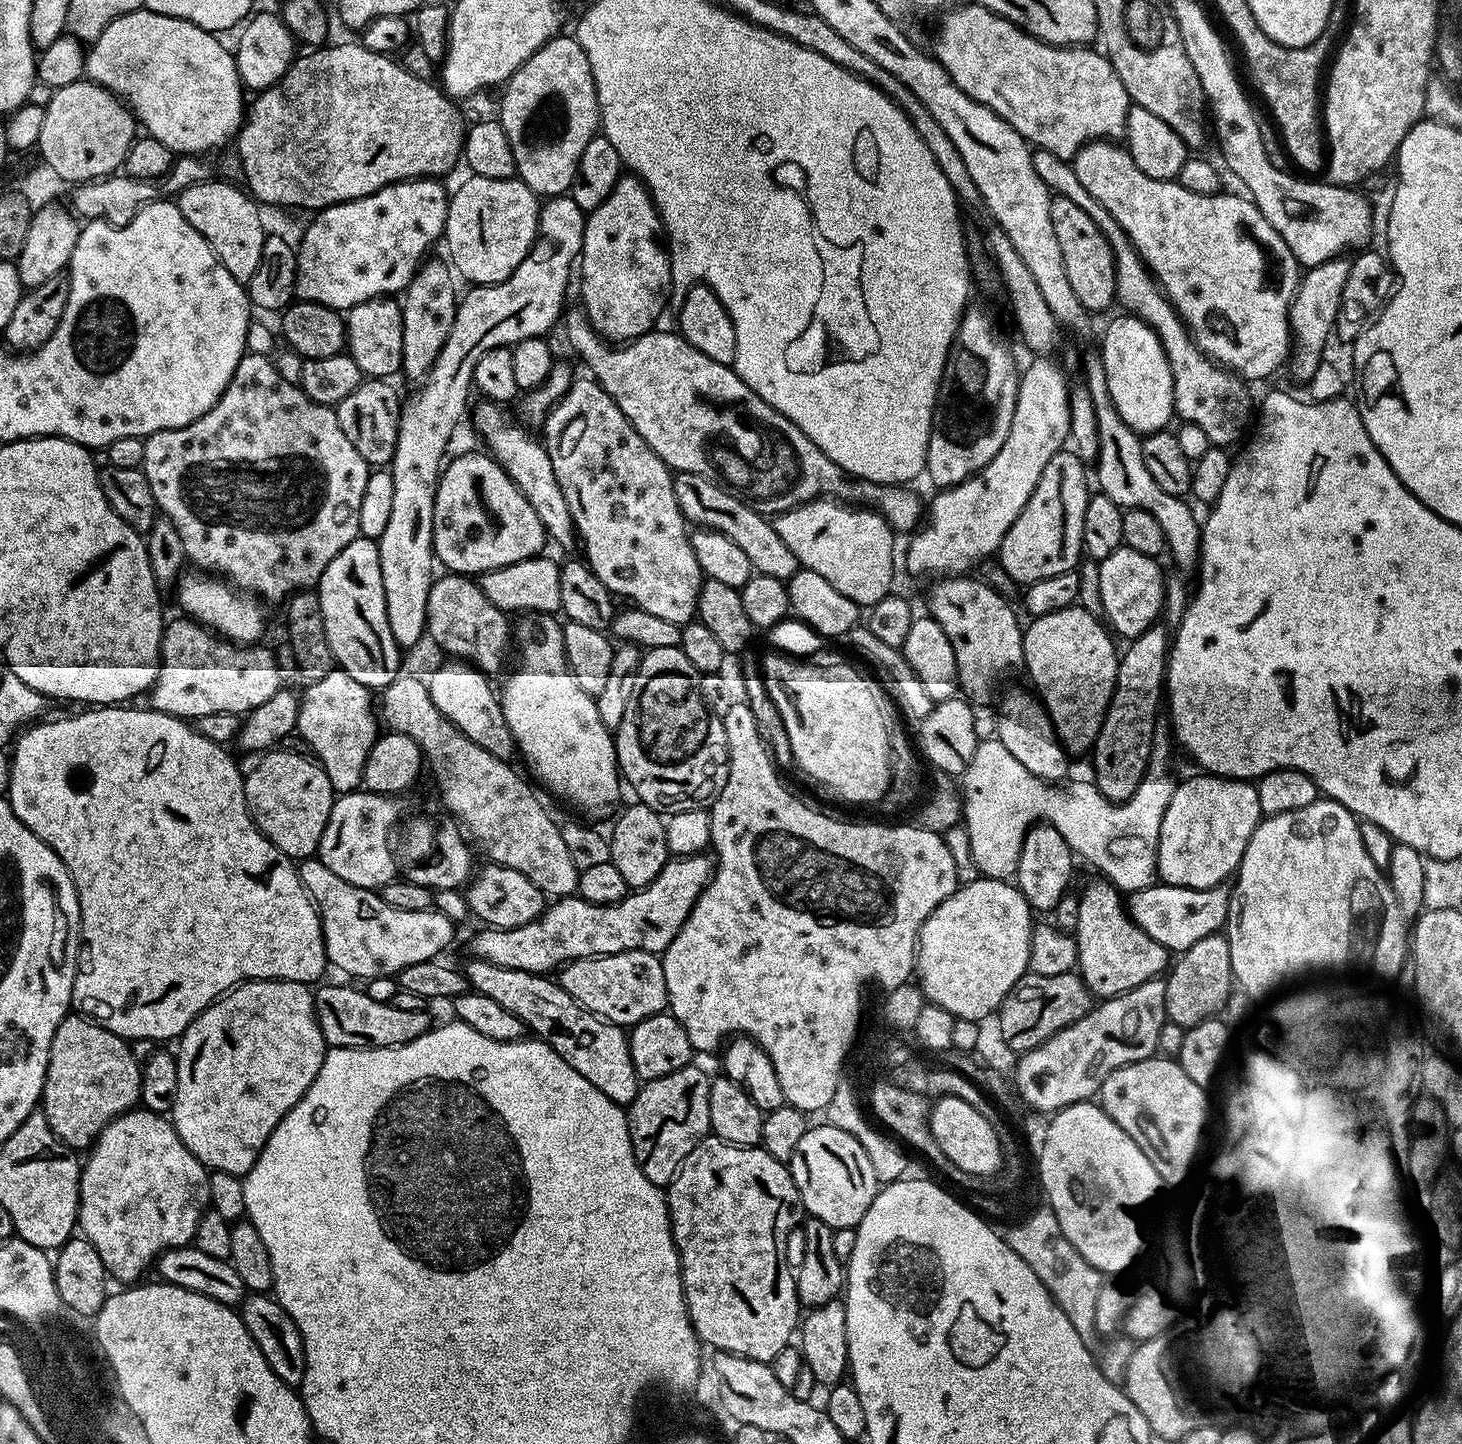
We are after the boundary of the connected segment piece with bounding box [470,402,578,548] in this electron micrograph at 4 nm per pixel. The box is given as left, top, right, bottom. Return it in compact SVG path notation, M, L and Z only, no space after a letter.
M480 402L470 412L472 424L484 435L488 443L487 451L492 459L499 462L504 468L504 473L522 490L522 494L534 506L534 514L542 518L547 539L564 548L577 547L578 537L576 528L572 524L572 515L566 506L566 498L562 494L562 486L558 486L558 478L554 478L554 466L552 465L551 451L539 439L535 440L524 428L519 428L510 417L504 413L501 405L491 402Z

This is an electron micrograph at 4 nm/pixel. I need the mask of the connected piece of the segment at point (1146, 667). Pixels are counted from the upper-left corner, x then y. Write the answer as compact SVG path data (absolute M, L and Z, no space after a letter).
M1163 623L1152 624L1146 631L1127 641L1128 649L1119 653L1116 662L1116 681L1098 738L1092 743L1090 757L1092 768L1096 771L1094 783L1098 790L1111 804L1126 802L1138 790L1142 778L1148 769L1148 759L1152 757L1152 743L1156 737L1158 721L1156 715L1162 712L1162 697L1166 692L1168 675L1168 654L1170 651L1170 632L1163 628Z

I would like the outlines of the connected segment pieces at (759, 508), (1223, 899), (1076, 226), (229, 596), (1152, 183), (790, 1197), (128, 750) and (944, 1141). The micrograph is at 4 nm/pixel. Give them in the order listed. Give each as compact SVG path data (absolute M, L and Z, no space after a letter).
M583 311L570 312L562 320L569 346L593 372L589 373L596 383L604 387L610 398L614 398L618 410L626 414L650 450L654 450L654 454L658 454L658 458L662 458L662 462L669 468L676 472L698 474L719 488L725 488L731 496L737 496L746 506L769 518L775 518L800 504L808 504L811 500L839 498L861 508L871 508L884 517L884 521L896 534L911 533L921 523L922 504L920 508L920 500L911 492L911 487L850 478L827 454L818 450L818 446L814 446L814 442L810 442L810 438L806 438L806 434L802 434L802 430L798 430L790 418L754 394L754 390L750 390L750 386L746 386L744 379L736 373L735 367L714 362L714 358L706 358L702 350L694 350L694 346L690 346L690 342L686 342L675 331L653 330L645 336L639 336L637 340L610 346L609 341L592 329Z
M1163 882L1151 884L1149 888L1143 888L1131 893L1127 897L1126 907L1132 921L1135 922L1154 942L1158 942L1163 948L1172 944L1188 944L1190 947L1200 939L1206 938L1210 934L1220 932L1227 925L1230 919L1230 908L1228 912L1228 892L1227 887L1207 888L1206 890L1194 890L1193 888L1183 888L1182 886L1170 886Z
M1053 195L1050 206L1050 222L1054 222L1054 235L1058 237L1058 246L1062 249L1062 262L1066 262L1066 279L1070 282L1078 302L1090 314L1104 312L1111 304L1117 303L1116 298L1116 259L1112 253L1110 242L1102 234L1082 210L1082 206L1070 202L1070 198Z
M188 570L176 581L174 595L184 611L181 613L199 622L209 632L215 632L217 636L241 646L252 646L263 641L260 639L264 636L265 605L251 595L241 594L223 579L199 570Z
M1107 139L1091 140L1090 143L1081 146L1070 161L1074 174L1078 174L1078 182L1082 182L1082 186L1086 186L1087 192L1094 198L1098 198L1098 202L1102 202L1104 209L1122 226L1133 246L1136 247L1140 259L1143 260L1152 277L1156 279L1157 284L1160 285L1161 292L1174 305L1176 313L1188 325L1188 331L1192 333L1196 345L1207 356L1212 357L1217 364L1227 368L1229 372L1236 373L1237 376L1248 382L1264 380L1267 376L1274 375L1283 364L1285 367L1289 363L1290 349L1294 343L1292 330L1288 326L1288 311L1292 305L1296 288L1300 285L1302 266L1294 258L1290 246L1286 246L1286 242L1282 242L1278 230L1274 230L1274 226L1270 226L1270 222L1266 222L1262 210L1258 210L1256 203L1247 195L1227 196L1227 194L1221 194L1219 196L1207 196L1206 194L1193 194L1191 190L1186 190L1186 186L1182 186L1176 180L1150 178L1146 174L1142 174L1142 170L1138 170L1138 166L1134 166L1134 158L1129 154L1127 147L1120 145L1119 148L1116 144L1119 143Z
M709 1134L697 1142L694 1150L690 1150L690 1154L676 1171L672 1183L667 1185L666 1195L668 1217L672 1220L672 1241L676 1243L676 1253L680 1256L680 1277L684 1283L684 1301L688 1303L688 1319L692 1322L692 1329L707 1347L709 1344L720 1352L732 1352L735 1356L745 1356L771 1365L778 1350L789 1347L793 1343L794 1333L802 1316L802 1305L796 1293L796 1277L793 1269L791 1267L788 1269L788 1260L784 1257L784 1247L787 1246L788 1235L796 1224L796 1208L798 1212L800 1204L800 1195L792 1181L789 1165L770 1158L770 1154L762 1146L731 1144Z
M92 706L84 710L88 712L76 712L73 716L60 716L57 720L45 719L43 722L37 722L25 728L23 732L17 735L14 747L10 752L12 769L10 770L10 782L8 783L6 799L12 805L14 814L18 819L27 828L31 829L32 833L39 840L46 842L58 854L60 861L68 867L68 872L72 875L72 885L76 887L76 897L80 903L80 939L82 943L78 948L76 977L72 983L72 1008L79 1015L87 1016L89 1020L95 1020L97 1024L101 1024L106 1030L110 1030L116 1036L123 1036L129 1042L140 1038L148 1038L157 1042L172 1039L172 1041L175 1041L183 1036L190 1026L190 1022L194 1022L194 1018L198 1018L198 1014L205 1012L213 1002L220 999L225 992L232 991L237 984L250 980L289 980L290 982L298 982L299 984L307 984L309 986L315 985L317 983L315 980L323 974L324 968L326 969L328 955L324 949L324 935L320 925L320 913L316 910L316 903L312 901L308 891L304 888L304 883L300 881L300 869L294 863L292 857L279 852L260 833L260 829L253 822L252 815L248 812L248 803L246 803L246 794L244 793L245 773L243 771L240 772L235 758L228 753L229 749L225 745L210 742L210 738L203 736L187 719L171 716L165 712L158 712L148 706L145 706L145 708L132 707L136 706Z
M942 1096L939 1099L933 1099L928 1109L928 1125L934 1134L934 1142L938 1142L938 1146L947 1158L954 1162L955 1166L964 1170L969 1174L976 1174L982 1176L995 1177L995 1172L1002 1168L1002 1151L998 1134L994 1132L989 1122L982 1114L974 1110L974 1107L969 1103L962 1101L958 1097Z

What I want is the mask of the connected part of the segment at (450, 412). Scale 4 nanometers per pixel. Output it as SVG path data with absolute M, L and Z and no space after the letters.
M565 194L562 196L554 196L545 199L540 205L540 235L536 237L536 244L528 251L526 258L522 258L522 266L518 266L518 270L514 270L514 274L510 274L510 278L506 278L501 284L486 284L483 286L472 286L467 290L468 293L459 297L456 305L456 317L454 318L454 326L450 330L450 334L446 338L446 342L442 346L442 350L438 354L438 358L434 362L434 366L424 377L419 385L420 392L416 392L412 397L405 399L400 406L400 429L398 430L398 442L396 449L392 455L390 471L394 478L394 510L390 510L390 522L386 522L386 530L382 530L379 538L380 546L380 565L382 566L382 590L386 594L386 618L390 618L390 634L394 634L397 644L401 649L408 650L412 648L421 639L426 636L426 598L430 596L430 586L434 579L434 571L432 572L432 564L434 565L434 557L432 554L432 531L434 530L434 498L436 497L436 481L442 471L442 461L445 459L444 451L448 448L448 443L452 440L452 435L456 432L456 427L460 424L460 419L465 419L466 413L469 411L470 403L468 404L468 388L473 387L472 371L478 362L478 358L482 358L482 354L486 354L486 350L494 350L495 348L507 348L518 342L522 342L526 338L534 338L535 336L547 337L548 331L552 327L557 327L558 321L561 319L564 308L564 295L568 292L568 279L573 279L574 265L577 263L580 247L584 241L584 221L586 213L580 209L578 202L572 200L571 195Z

